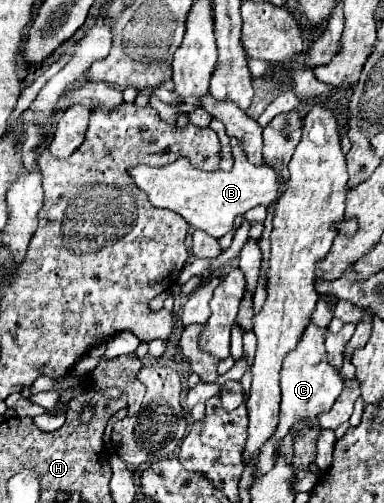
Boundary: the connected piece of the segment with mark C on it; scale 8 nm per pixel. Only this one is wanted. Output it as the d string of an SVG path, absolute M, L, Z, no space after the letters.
M310 324L306 328L302 340L298 342L298 346L284 358L284 366L280 370L280 388L282 388L280 422L274 432L274 438L270 438L270 440L266 440L266 444L262 444L262 450L258 456L258 474L270 472L270 466L274 466L274 456L280 448L280 440L292 430L292 436L294 436L294 482L290 486L296 484L296 480L298 480L296 474L300 470L308 470L308 466L316 460L316 442L318 442L318 434L322 430L318 426L318 414L330 410L330 406L340 396L342 386L344 386L340 372L336 368L332 368L326 360L324 336L326 336L324 328Z

